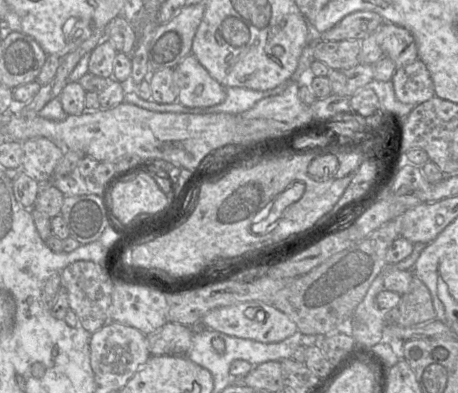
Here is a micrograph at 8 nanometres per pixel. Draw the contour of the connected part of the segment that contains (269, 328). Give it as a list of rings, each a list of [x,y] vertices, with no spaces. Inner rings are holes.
[[[244,302],[213,309],[206,313],[201,321],[210,329],[229,336],[251,339],[263,343],[280,342],[298,331],[297,325],[273,304],[264,302]]]

